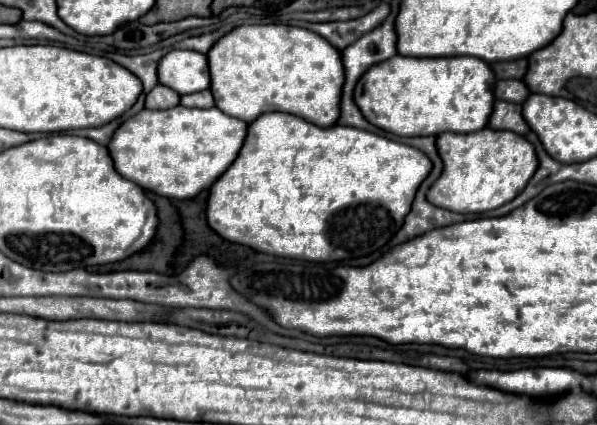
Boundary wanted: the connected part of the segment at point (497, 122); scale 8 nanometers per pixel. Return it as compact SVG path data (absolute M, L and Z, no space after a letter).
M495 101L491 119L489 119L489 127L491 129L507 129L519 135L529 133L529 125L523 119L521 113L521 105L513 105L507 101Z

